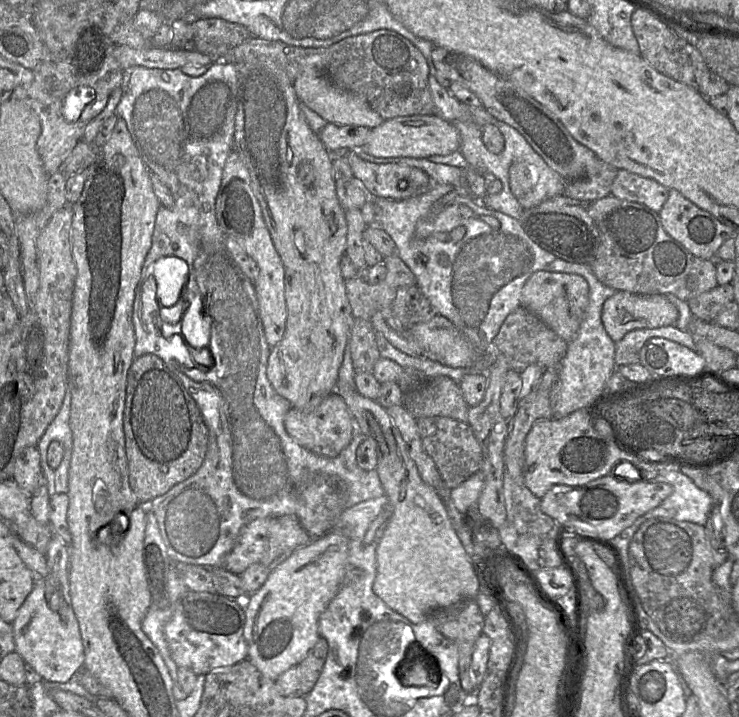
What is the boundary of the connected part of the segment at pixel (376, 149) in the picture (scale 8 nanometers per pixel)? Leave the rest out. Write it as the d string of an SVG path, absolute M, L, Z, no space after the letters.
M414 115L396 117L371 129L368 143L358 150L379 158L410 157L429 158L434 155L449 155L460 148L460 134L453 123L437 115Z

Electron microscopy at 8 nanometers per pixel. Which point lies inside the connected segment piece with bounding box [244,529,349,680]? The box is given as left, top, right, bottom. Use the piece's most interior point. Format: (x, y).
(282, 617)

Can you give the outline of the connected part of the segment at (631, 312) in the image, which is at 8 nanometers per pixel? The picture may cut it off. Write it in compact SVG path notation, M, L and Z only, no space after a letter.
M616 291L608 298L602 308L601 321L605 331L613 342L636 329L652 329L674 326L678 318L678 310L664 295L638 295L625 291Z

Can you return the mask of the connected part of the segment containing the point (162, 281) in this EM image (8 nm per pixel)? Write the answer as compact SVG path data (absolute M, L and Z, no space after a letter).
M175 256L163 257L154 265L157 294L165 306L174 305L181 297L189 276L188 264Z

